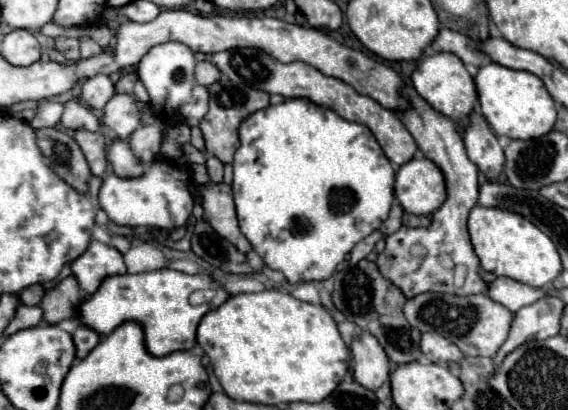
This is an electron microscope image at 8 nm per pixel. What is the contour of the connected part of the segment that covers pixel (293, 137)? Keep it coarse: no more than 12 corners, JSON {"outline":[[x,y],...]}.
{"outline":[[304,97],[240,123],[240,231],[322,281],[388,217],[366,125]]}

